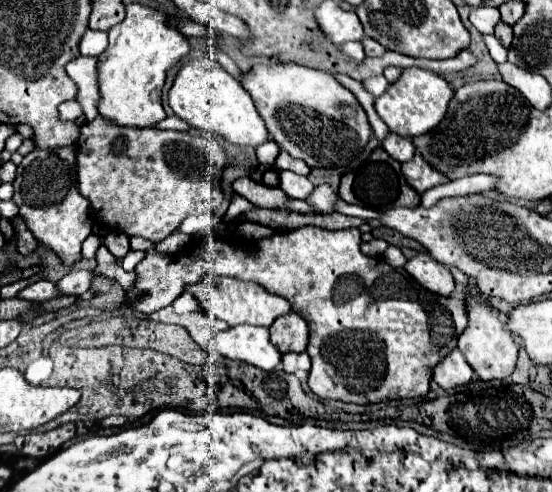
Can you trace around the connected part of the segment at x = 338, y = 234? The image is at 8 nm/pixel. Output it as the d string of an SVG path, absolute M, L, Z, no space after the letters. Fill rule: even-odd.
M296 228L256 242L260 252L254 256L248 256L248 250L230 246L230 242L224 240L204 240L204 250L198 250L204 252L198 256L202 262L196 260L194 276L192 262L184 260L190 258L190 254L182 254L180 260L166 256L158 262L150 240L140 236L130 240L132 248L148 252L148 258L136 266L138 278L128 294L128 298L144 294L132 304L138 312L158 312L168 306L186 284L192 284L192 280L198 282L200 276L210 272L256 282L268 292L286 298L292 310L308 322L310 342L306 352L312 358L308 386L320 398L372 404L426 396L436 362L456 346L458 336L466 328L464 302L454 296L442 298L432 294L418 286L404 268L392 268L384 258L362 254L358 228ZM166 266L174 270L164 278L162 270Z

